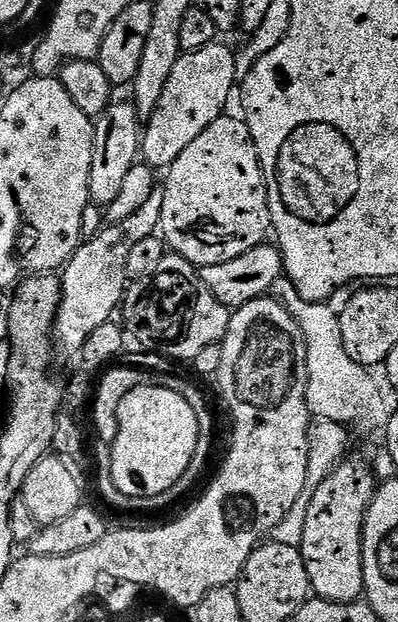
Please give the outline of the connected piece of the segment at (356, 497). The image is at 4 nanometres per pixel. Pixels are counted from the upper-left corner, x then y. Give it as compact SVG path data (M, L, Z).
M345 461L332 475L326 477L323 485L313 491L311 505L307 505L307 525L303 525L303 541L300 553L307 565L307 577L312 594L332 603L355 603L365 594L365 570L363 569L363 543L365 537L365 514L369 503L376 495L379 480L368 466Z

